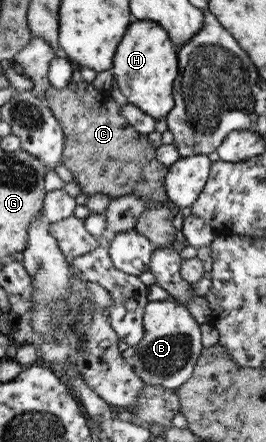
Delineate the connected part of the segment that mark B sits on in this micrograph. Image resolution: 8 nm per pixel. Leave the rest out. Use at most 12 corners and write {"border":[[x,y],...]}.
{"border":[[150,302],[128,361],[145,384],[177,391],[203,349],[200,324]]}

